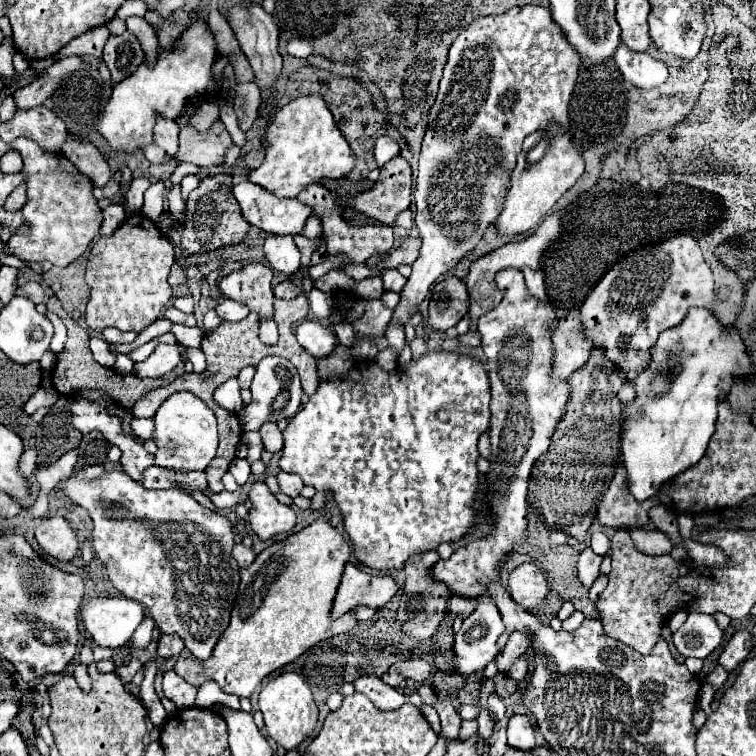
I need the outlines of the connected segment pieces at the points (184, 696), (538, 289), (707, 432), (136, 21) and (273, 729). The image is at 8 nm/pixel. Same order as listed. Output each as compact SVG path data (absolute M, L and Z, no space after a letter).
M167 671L163 677L163 693L169 701L177 705L177 709L187 709L187 707L193 707L197 689L187 681L179 679L173 671Z
M521 269L525 275L525 283L527 289L537 295L537 297L545 297L545 281L543 281L543 273L539 269Z
M691 307L687 311L685 321L675 329L667 329L659 335L655 349L651 349L653 359L643 373L629 385L635 389L635 399L623 405L625 427L621 433L621 453L623 467L627 471L627 479L633 481L633 493L639 503L653 499L661 485L665 485L675 475L693 467L707 449L707 443L715 431L717 421L717 403L721 395L729 395L731 381L735 377L743 377L743 373L751 373L751 357L745 349L739 331L731 325L723 325L713 311Z
M127 17L127 29L139 37L143 51L145 51L145 61L153 63L155 55L157 55L157 37L155 37L151 25L143 17Z
M281 673L273 677L259 693L259 711L263 713L269 737L275 739L275 743L285 747L287 751L295 749L299 743L311 737L319 719L319 709L313 701L311 689L297 673Z

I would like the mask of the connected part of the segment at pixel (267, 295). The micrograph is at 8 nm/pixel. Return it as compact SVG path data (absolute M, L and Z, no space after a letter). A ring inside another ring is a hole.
M247 263L243 269L223 277L219 289L227 299L243 301L259 317L273 317L273 269L263 263Z

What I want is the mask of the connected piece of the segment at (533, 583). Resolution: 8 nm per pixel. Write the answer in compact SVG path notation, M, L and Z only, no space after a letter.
M523 563L509 575L507 591L511 599L515 599L515 603L519 603L525 611L533 611L547 599L549 585L537 565Z

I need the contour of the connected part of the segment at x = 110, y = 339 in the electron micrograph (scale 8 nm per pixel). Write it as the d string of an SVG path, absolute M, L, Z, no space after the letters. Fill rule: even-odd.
M107 327L107 329L103 329L103 337L107 343L133 343L137 339L137 333L133 333L133 331L123 333L115 327Z

